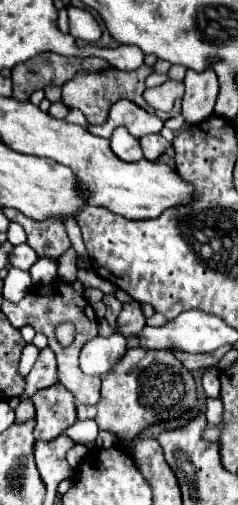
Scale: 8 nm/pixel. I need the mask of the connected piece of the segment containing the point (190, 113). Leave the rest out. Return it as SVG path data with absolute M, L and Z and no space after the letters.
M206 65L202 73L186 73L184 77L186 95L182 103L182 115L190 125L202 123L210 113L214 113L216 97L220 91L218 77L212 69L212 65Z

